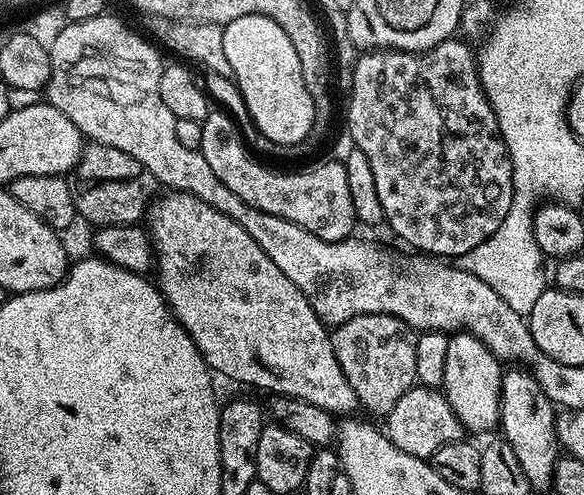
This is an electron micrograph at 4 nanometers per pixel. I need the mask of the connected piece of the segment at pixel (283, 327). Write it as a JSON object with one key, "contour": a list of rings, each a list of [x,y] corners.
{"contour":[[[168,190],[163,194],[160,194],[149,208],[149,220],[151,219],[149,234],[155,248],[157,271],[159,267],[157,286],[163,295],[163,300],[175,314],[175,320],[185,329],[185,333],[189,333],[189,337],[193,337],[197,349],[203,354],[203,359],[212,372],[216,376],[224,375],[225,378],[232,379],[235,383],[244,383],[247,387],[260,387],[263,391],[271,391],[272,396],[287,395],[291,399],[300,399],[309,405],[317,405],[336,417],[347,417],[358,412],[360,410],[359,398],[353,393],[353,389],[333,353],[328,324],[319,320],[317,313],[313,313],[313,309],[301,293],[301,289],[297,289],[297,285],[293,285],[293,281],[289,281],[289,277],[285,277],[285,273],[281,273],[281,269],[277,269],[277,265],[273,265],[273,261],[269,261],[269,257],[265,257],[265,249],[261,249],[261,245],[257,245],[257,241],[253,241],[253,237],[249,237],[249,233],[245,233],[245,229],[241,229],[241,225],[237,225],[237,221],[225,217],[225,213],[213,209],[213,205],[205,205],[205,201],[184,191]]]}

